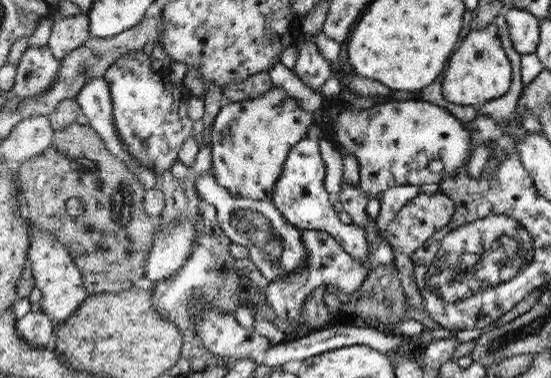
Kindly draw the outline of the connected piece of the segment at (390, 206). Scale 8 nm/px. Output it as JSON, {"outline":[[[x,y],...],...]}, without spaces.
{"outline":[[[401,186],[381,193],[380,211],[376,218],[378,234],[384,235],[389,223],[395,218],[401,207],[407,205],[413,198],[416,198],[419,192],[421,192],[421,187]]]}

